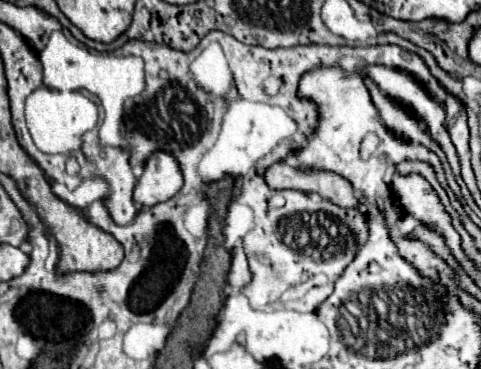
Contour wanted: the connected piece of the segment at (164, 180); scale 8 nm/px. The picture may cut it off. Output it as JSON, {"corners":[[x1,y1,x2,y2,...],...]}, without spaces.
{"corners":[[156,152,144,166,144,174,134,188,134,204,156,206,170,200,182,188,182,172,174,156,166,152]]}

